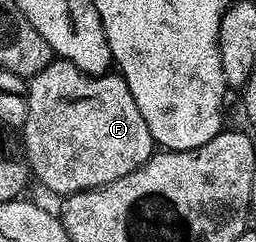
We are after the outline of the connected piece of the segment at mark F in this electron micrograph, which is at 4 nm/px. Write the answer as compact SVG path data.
M55 59L29 78L28 84L28 119L20 126L22 145L26 148L24 160L33 180L38 180L44 188L57 195L69 195L104 187L116 183L116 179L124 179L124 175L136 171L154 156L156 146L148 131L148 123L144 123L144 115L140 115L140 107L136 107L136 99L132 99L132 91L128 91L128 83L121 73L85 73L70 61Z

